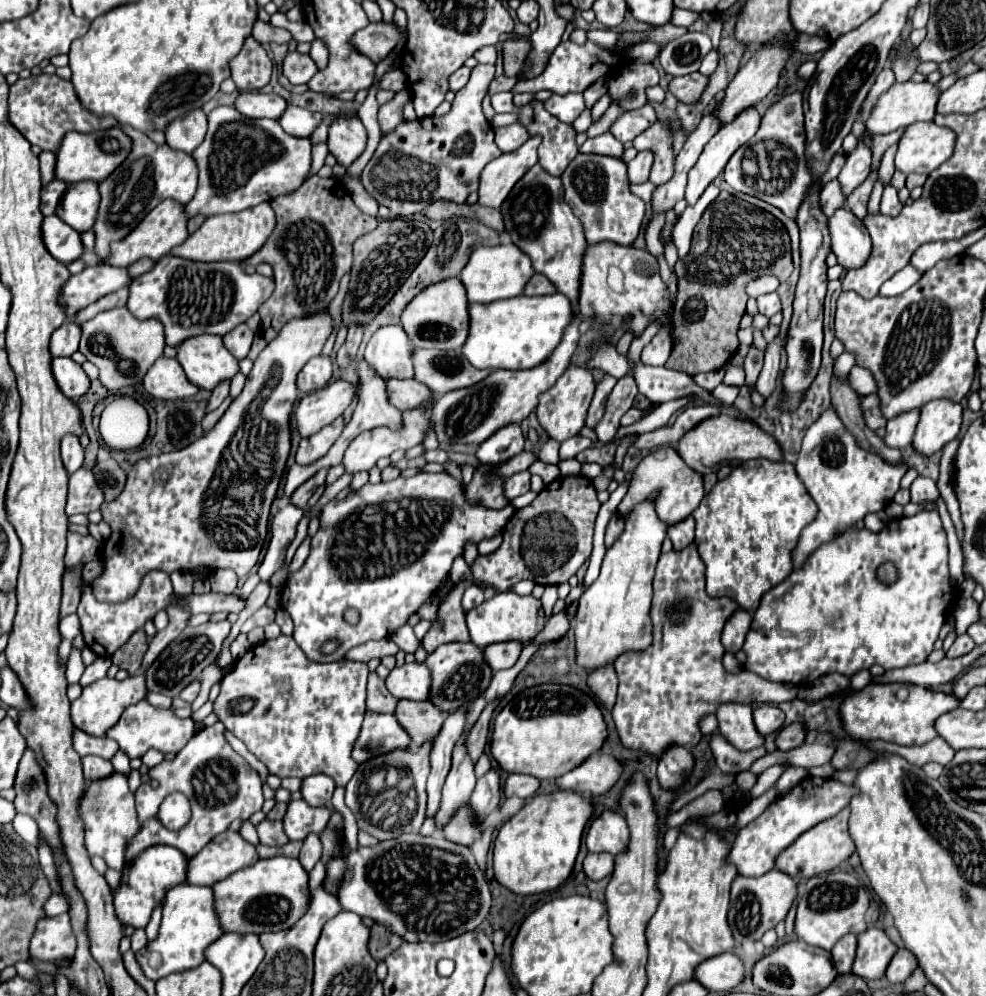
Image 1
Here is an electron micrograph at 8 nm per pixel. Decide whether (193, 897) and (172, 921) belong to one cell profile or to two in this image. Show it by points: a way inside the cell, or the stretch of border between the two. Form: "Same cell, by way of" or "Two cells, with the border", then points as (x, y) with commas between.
Same cell, by way of (183, 908)

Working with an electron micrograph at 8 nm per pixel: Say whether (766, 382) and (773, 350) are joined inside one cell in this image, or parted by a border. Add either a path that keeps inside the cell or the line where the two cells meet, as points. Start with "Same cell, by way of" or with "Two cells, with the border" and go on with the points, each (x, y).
Same cell, by way of (769, 366)

